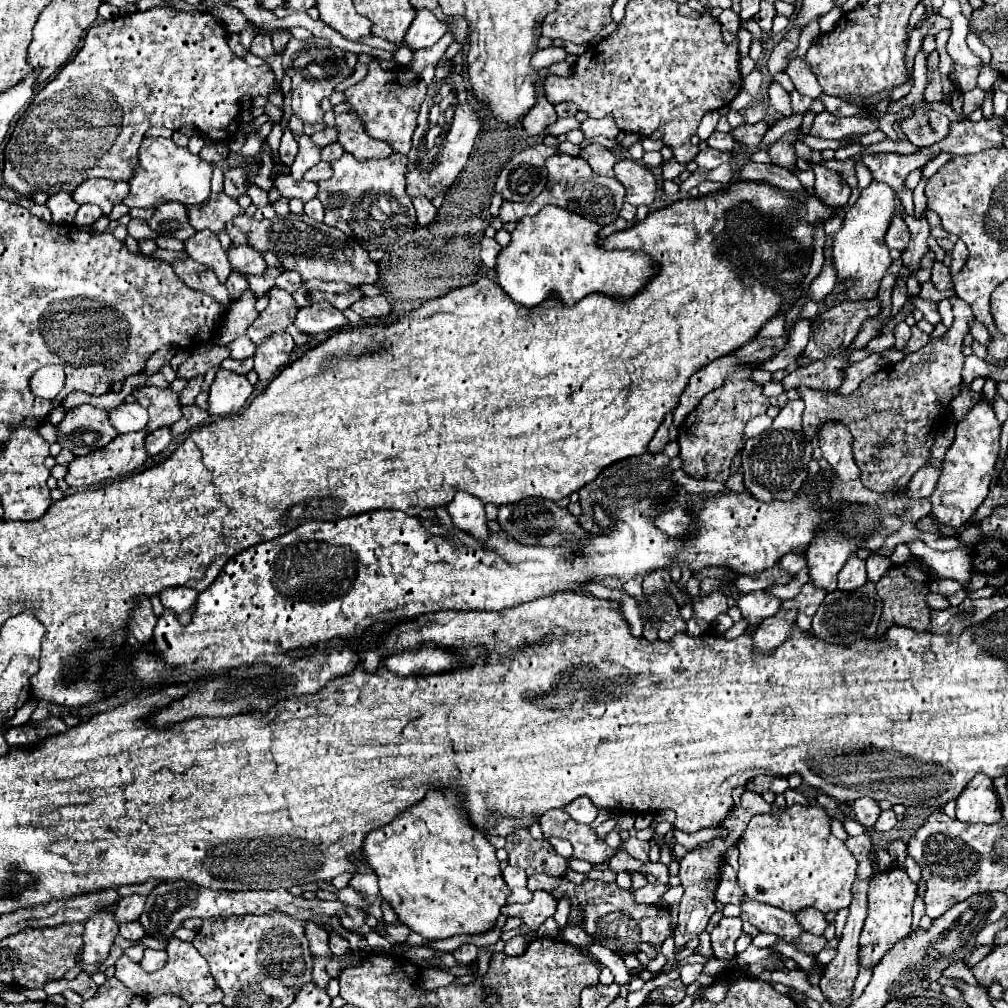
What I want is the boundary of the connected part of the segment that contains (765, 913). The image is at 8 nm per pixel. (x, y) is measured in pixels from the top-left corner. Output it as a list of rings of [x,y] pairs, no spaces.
[[[744,899],[742,907],[742,921],[752,923],[754,927],[758,927],[764,933],[774,933],[780,935],[784,941],[788,943],[796,943],[800,939],[800,935],[804,933],[802,925],[798,923],[796,915],[792,913],[784,913],[780,909],[772,909],[772,905],[762,905],[758,901],[750,901]]]

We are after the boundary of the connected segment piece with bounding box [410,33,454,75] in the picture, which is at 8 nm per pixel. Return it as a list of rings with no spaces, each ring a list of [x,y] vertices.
[[[446,33],[434,47],[414,51],[414,57],[412,57],[412,61],[410,61],[410,69],[412,69],[416,75],[420,75],[420,73],[424,71],[424,67],[438,63],[438,59],[444,55],[444,51],[448,49],[448,45],[450,45],[452,41],[454,41],[452,35]]]

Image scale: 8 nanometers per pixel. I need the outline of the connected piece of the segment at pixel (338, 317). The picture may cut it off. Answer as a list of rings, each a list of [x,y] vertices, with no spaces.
[[[314,303],[298,311],[294,325],[302,333],[318,335],[318,333],[332,333],[348,327],[348,319],[340,309],[332,307],[330,303]]]

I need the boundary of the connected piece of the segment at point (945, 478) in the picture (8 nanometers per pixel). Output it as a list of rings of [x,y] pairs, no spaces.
[[[978,401],[974,407],[968,409],[966,417],[956,425],[954,443],[946,453],[942,473],[930,495],[932,515],[938,521],[950,527],[962,527],[974,515],[974,511],[982,505],[982,501],[988,495],[998,451],[1000,451],[1000,421],[996,419],[990,403]]]

